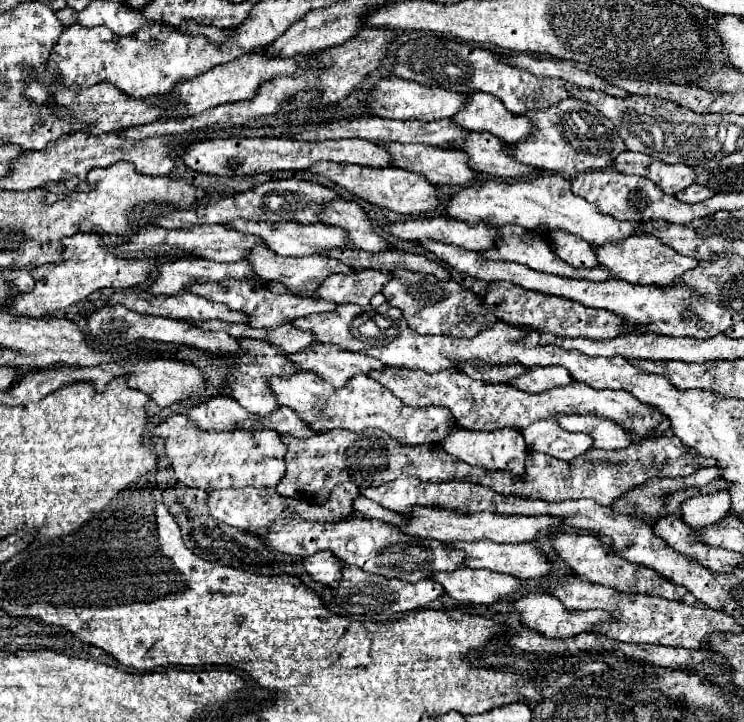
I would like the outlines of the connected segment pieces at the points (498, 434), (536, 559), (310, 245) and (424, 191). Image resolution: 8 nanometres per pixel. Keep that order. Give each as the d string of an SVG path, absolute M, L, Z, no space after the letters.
M454 425L446 439L442 439L438 443L446 453L458 457L460 461L468 463L468 465L478 465L478 467L488 467L488 469L510 469L510 473L514 475L524 475L524 459L526 459L526 443L522 437L522 431L516 429L500 429L500 431L492 431L492 433L484 433L484 431L472 431L472 429L462 429L458 425Z
M486 539L476 543L448 543L448 547L460 549L464 553L464 567L488 569L504 575L514 575L518 579L546 577L552 567L552 563L530 543L504 545Z
M234 219L226 221L226 227L242 233L242 235L256 235L264 241L264 245L274 251L276 255L292 255L292 257L304 257L304 255L318 255L320 251L328 251L332 247L344 247L346 235L344 229L324 225L324 223L310 223L302 225L296 221L280 221L280 223L266 223L266 221L248 221L248 219Z
M324 161L324 163L314 163L306 171L314 173L314 175L322 175L322 177L334 181L336 185L344 187L352 195L356 195L372 205L396 211L396 213L418 215L422 211L432 211L440 205L438 197L436 197L436 187L430 185L422 175L412 175L410 171L404 171L404 169L394 169L394 167L378 169L378 167L362 167L362 165L352 165L352 163L326 163Z

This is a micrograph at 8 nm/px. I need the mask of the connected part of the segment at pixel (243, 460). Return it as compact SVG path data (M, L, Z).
M170 415L150 431L164 441L164 451L172 461L176 477L186 487L238 489L238 487L276 487L284 475L284 443L272 429L236 429L236 431L200 431L186 415Z

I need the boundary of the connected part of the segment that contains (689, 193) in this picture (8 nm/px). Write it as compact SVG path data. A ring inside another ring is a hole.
M694 183L694 185L686 187L684 191L680 191L680 193L676 195L676 199L684 201L684 203L700 203L700 201L706 201L706 199L710 199L712 195L716 195L716 191L712 191L712 189L704 187L704 185L698 185L698 183Z

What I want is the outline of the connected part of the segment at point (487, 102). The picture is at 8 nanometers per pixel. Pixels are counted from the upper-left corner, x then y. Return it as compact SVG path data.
M472 91L466 105L452 119L458 127L468 131L488 131L504 141L520 141L532 133L532 121L510 113L494 95Z

